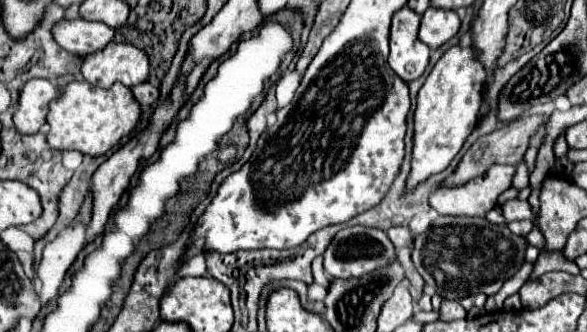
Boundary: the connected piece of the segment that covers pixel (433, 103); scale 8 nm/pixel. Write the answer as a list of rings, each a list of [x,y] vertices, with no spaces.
[[[471,46],[449,48],[433,66],[417,94],[417,108],[413,114],[413,158],[411,172],[405,182],[405,192],[415,190],[429,176],[443,172],[457,156],[477,124],[477,112],[481,106],[485,82],[485,70],[481,62],[477,62],[475,50]]]

